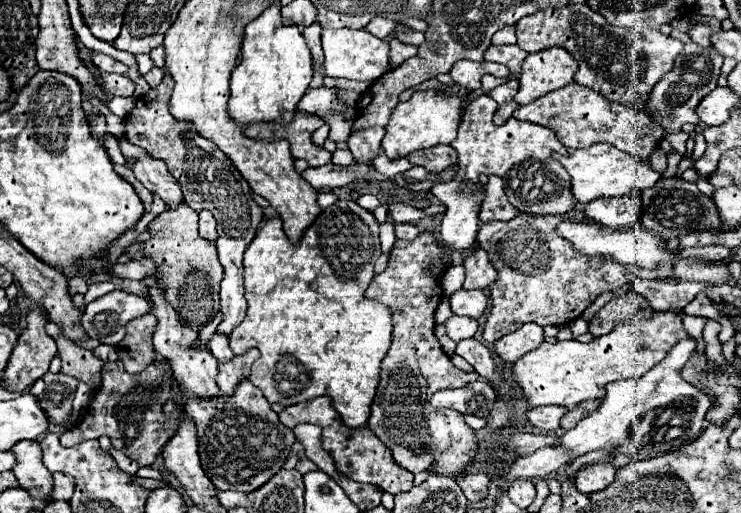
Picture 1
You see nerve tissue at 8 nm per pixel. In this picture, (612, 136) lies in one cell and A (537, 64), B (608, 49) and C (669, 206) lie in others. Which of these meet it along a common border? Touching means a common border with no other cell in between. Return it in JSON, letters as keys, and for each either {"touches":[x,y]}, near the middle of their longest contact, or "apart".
{"A":{"touches":[545,94]},"B":{"touches":[608,98]},"C":"apart"}

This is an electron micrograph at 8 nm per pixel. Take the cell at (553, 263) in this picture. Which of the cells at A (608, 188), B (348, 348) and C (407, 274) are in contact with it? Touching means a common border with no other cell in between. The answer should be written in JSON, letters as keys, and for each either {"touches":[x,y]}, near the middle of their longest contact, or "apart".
{"A":"apart","B":"apart","C":"apart"}

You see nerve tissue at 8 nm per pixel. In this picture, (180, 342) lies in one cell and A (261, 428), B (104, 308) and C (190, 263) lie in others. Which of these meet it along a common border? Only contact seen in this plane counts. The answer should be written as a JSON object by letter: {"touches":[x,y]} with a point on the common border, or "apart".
{"A":{"touches":[204,398]},"B":{"touches":[152,303]},"C":{"touches":[174,308]}}

